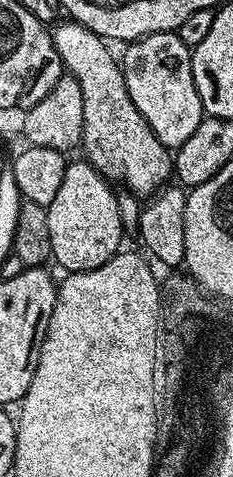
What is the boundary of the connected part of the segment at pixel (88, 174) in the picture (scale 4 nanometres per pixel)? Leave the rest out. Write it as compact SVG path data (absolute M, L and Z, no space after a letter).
M84 159L70 160L63 171L63 183L47 207L47 228L51 231L52 260L65 268L66 274L103 267L122 248L121 212L114 186L93 164Z

